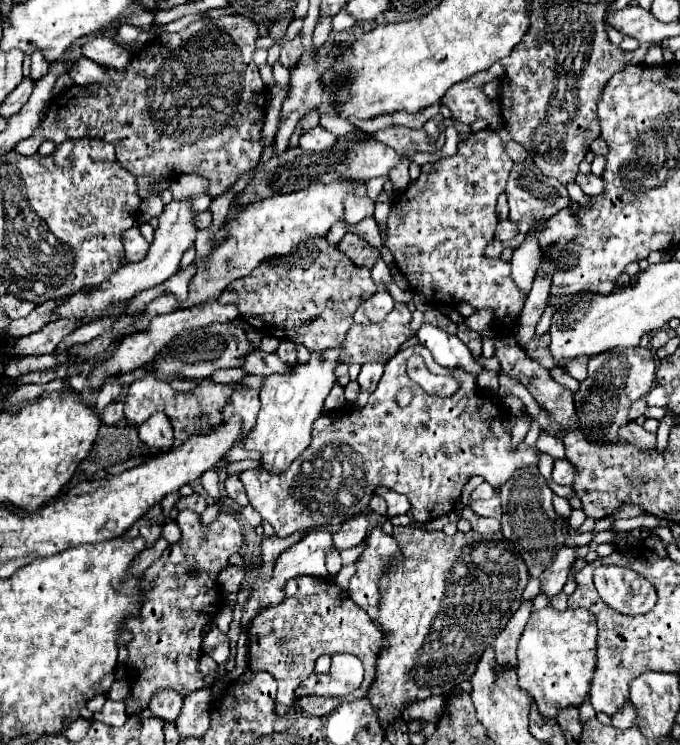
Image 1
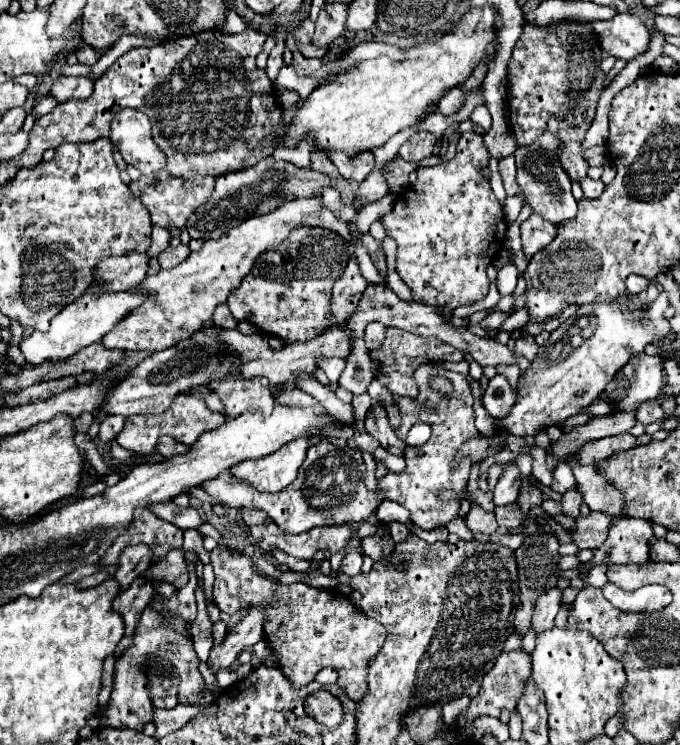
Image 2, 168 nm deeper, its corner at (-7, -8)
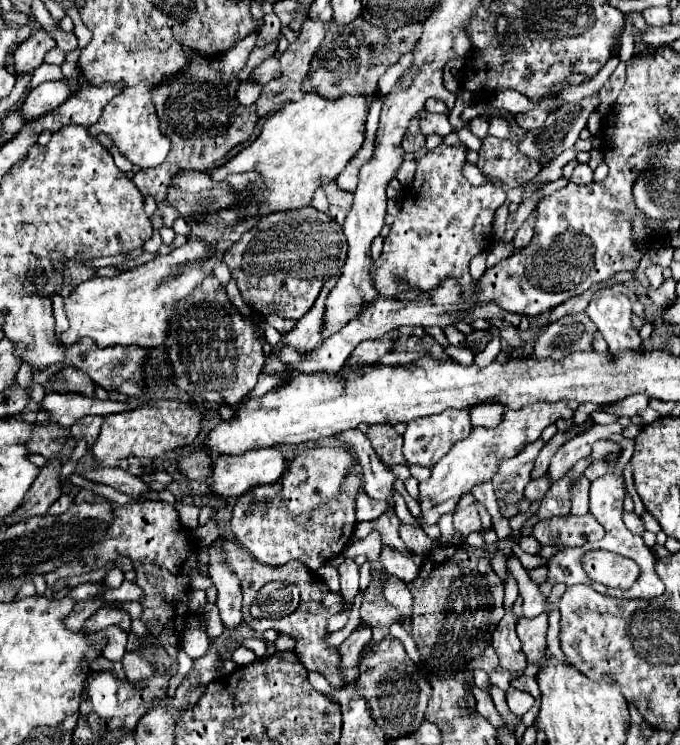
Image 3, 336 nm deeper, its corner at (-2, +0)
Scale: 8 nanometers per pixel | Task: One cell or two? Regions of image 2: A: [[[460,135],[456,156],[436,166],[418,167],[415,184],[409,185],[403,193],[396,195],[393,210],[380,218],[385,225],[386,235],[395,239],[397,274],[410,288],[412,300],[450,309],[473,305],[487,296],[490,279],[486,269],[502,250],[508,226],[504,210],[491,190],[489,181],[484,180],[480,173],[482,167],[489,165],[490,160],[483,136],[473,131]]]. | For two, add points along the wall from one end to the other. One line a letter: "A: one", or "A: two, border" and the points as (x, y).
A: one

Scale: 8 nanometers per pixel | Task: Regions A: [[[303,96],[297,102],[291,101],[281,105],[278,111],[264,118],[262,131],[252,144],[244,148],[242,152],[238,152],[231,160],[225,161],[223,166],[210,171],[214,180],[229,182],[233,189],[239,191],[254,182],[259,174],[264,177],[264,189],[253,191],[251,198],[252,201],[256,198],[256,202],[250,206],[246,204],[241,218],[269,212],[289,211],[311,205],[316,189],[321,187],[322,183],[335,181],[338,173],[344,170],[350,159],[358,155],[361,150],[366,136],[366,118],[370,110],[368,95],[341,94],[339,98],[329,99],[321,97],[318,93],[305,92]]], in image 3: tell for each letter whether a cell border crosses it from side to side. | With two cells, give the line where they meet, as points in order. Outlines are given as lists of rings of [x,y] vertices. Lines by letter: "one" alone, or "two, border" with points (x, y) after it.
A: one

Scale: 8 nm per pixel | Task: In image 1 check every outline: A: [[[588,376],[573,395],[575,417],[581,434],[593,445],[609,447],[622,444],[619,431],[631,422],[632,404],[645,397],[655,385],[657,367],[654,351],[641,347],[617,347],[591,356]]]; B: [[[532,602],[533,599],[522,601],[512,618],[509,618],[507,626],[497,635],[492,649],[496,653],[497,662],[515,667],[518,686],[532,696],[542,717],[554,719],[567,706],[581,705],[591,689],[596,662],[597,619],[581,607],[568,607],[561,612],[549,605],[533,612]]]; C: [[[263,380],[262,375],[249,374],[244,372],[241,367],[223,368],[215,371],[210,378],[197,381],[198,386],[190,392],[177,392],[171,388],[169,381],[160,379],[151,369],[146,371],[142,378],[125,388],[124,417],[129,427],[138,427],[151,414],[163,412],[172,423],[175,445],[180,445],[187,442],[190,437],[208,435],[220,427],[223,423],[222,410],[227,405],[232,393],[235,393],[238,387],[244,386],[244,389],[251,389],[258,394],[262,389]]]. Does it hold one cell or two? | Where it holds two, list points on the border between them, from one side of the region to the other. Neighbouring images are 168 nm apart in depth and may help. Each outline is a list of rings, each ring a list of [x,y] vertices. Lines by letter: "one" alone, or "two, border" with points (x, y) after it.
A: one
B: two, border (533, 612), (519, 636), (516, 645), (515, 666)
C: two, border (248, 373), (237, 382), (220, 383), (210, 378)

